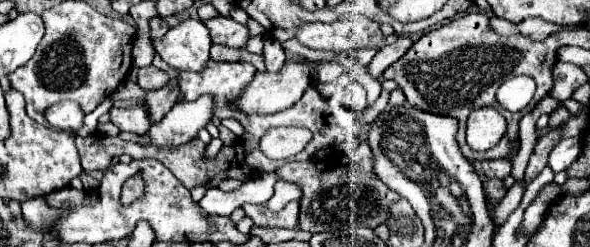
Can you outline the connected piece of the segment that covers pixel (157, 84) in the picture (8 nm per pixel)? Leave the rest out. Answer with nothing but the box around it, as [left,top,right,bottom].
[138,65,168,91]

